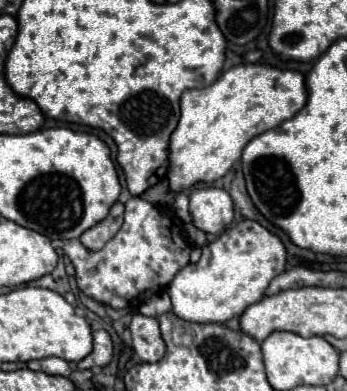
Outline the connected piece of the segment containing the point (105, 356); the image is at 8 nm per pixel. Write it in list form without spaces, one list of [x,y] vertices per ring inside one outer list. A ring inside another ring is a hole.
[[[106,330],[94,332],[94,350],[90,356],[86,356],[82,362],[78,362],[80,370],[88,370],[94,366],[108,366],[114,356],[114,344]]]

